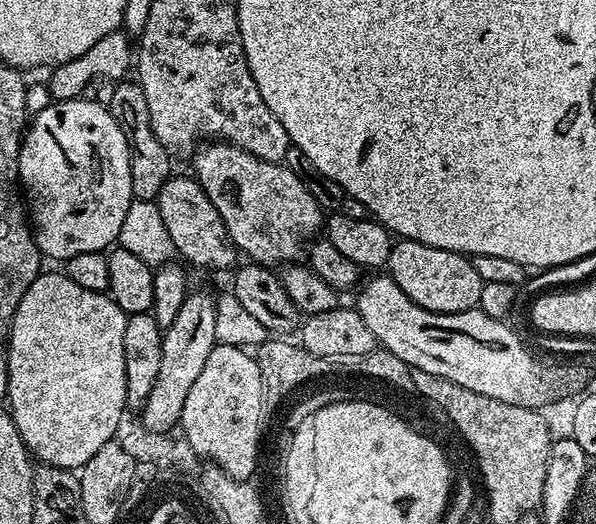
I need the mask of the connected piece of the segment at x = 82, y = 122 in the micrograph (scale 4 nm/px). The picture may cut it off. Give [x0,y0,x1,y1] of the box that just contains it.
[20,98,133,261]

